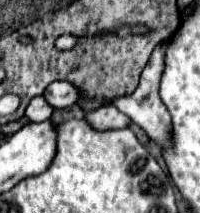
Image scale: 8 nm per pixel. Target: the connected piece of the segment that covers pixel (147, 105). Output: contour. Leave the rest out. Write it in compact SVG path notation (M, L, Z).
M167 43L155 47L147 67L141 73L137 91L113 103L161 147L169 147L171 143L171 115L167 107L163 107L163 101L159 99L159 75L163 71L165 51Z

